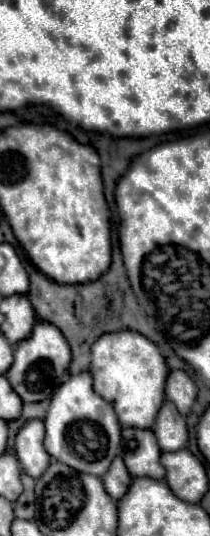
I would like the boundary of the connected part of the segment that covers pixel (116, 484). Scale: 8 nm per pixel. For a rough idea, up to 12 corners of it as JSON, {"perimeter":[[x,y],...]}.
{"perimeter":[[121,457],[113,459],[103,479],[113,501],[125,495],[131,475]]}

